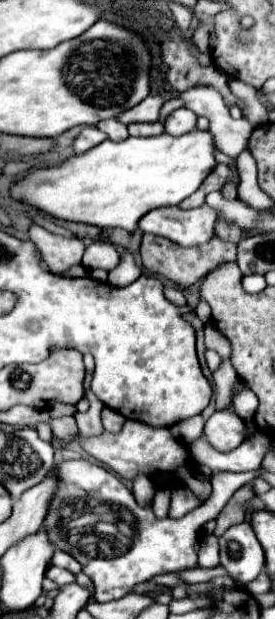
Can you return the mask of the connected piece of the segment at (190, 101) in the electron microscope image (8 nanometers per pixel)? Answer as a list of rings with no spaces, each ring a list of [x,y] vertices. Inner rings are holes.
[[[193,87],[179,97],[187,109],[209,119],[213,141],[221,153],[235,161],[247,149],[253,125],[247,119],[231,119],[223,97],[213,87]]]

